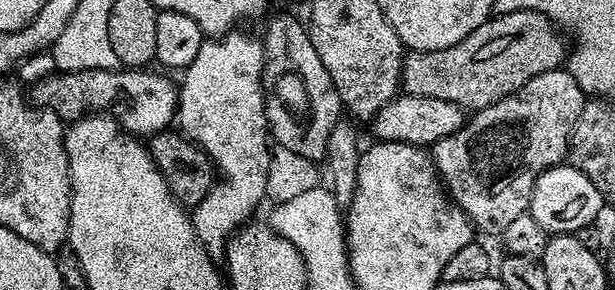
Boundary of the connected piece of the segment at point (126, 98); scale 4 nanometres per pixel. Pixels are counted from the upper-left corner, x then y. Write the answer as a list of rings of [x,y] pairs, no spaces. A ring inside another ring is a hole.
[[[120,67],[118,69],[86,69],[80,73],[60,73],[55,71],[50,76],[43,77],[34,82],[29,89],[29,97],[36,106],[52,109],[58,117],[63,118],[64,122],[70,123],[86,117],[92,111],[106,111],[110,116],[118,121],[122,129],[129,133],[134,133],[140,138],[150,138],[153,133],[164,132],[167,125],[176,120],[179,112],[179,90],[176,82],[171,82],[162,72],[150,73],[150,68],[128,69]]]

